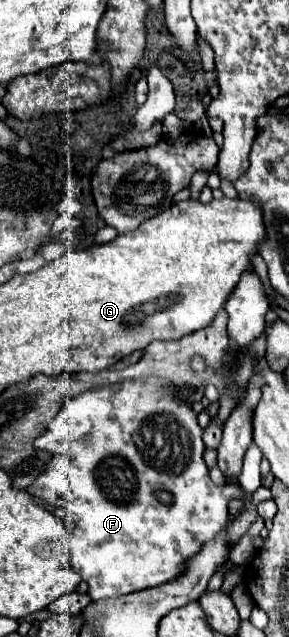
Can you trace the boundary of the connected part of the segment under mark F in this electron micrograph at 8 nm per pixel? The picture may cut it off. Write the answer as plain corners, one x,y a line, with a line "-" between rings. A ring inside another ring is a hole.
138,377
138,379
126,379
120,383
114,383
110,387
94,387
90,391
84,391
82,395
76,395
64,407
58,411
58,415
50,421
46,433
42,433
36,441
34,447
38,451
50,453
50,461
46,463
44,471
24,489
30,493
34,499
40,499
44,505
54,505
66,509
70,521
74,523
74,529
70,533
70,543
72,543
72,565
74,571
88,583
88,595
96,599
106,599
106,597
120,597
126,593
158,587
166,581
176,579
184,569
188,559
192,559
206,543
214,541
220,531
224,529
228,521
228,501
232,499
249,500
258,505
262,501
272,500
270,489
260,486
252,495
246,495
240,485
225,484
223,486
214,485
208,467
204,463
204,443
202,443
202,427
198,425
198,417
192,411
190,405
180,403
180,399
174,395
174,387
166,387
166,379
162,377

